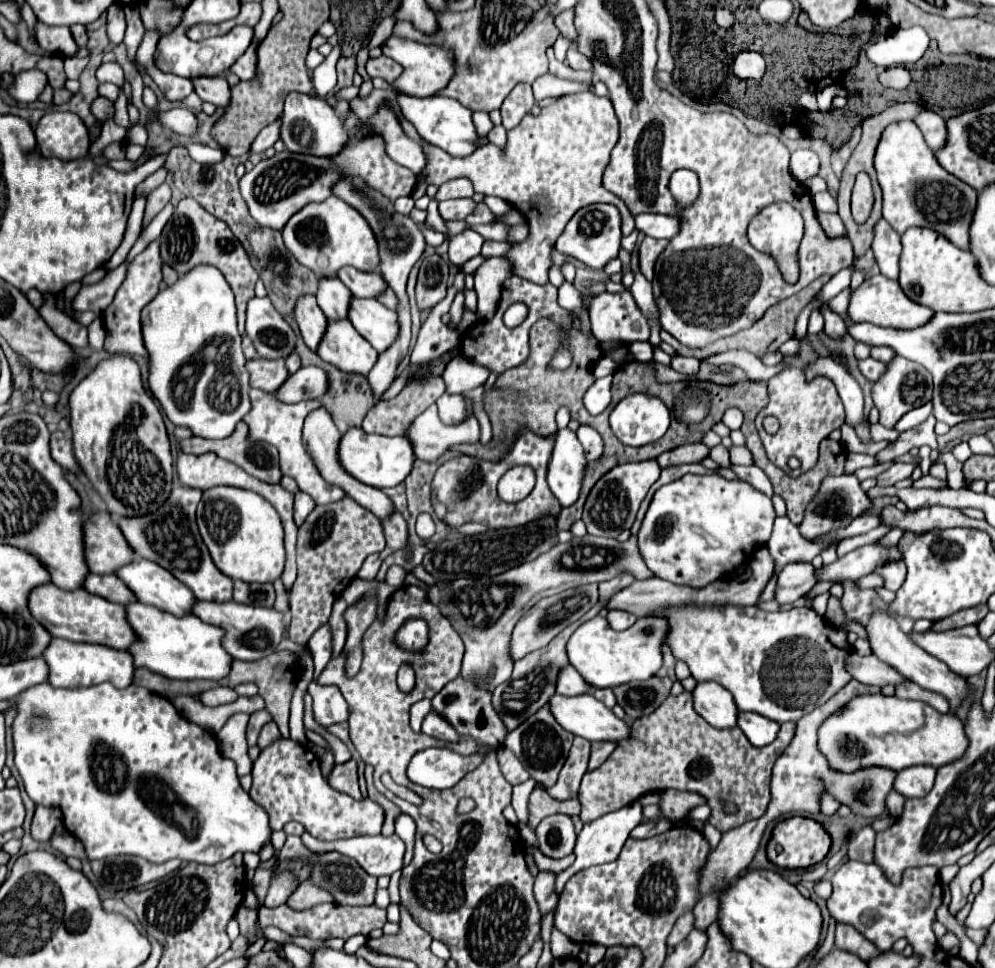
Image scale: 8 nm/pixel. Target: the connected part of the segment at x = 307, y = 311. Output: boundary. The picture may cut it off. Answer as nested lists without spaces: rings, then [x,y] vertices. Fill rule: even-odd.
[[[305,295],[297,301],[295,307],[295,319],[303,333],[303,341],[311,351],[317,351],[317,345],[321,343],[321,337],[327,329],[327,317],[321,313],[321,307],[317,305],[317,299],[313,295]]]

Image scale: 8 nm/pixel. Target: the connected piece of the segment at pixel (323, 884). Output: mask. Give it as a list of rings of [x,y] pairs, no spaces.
[[[287,837],[279,861],[285,859],[303,859],[305,863],[311,865],[311,875],[309,881],[325,891],[329,891],[335,897],[337,905],[371,905],[373,903],[373,895],[377,889],[377,879],[369,877],[369,873],[365,873],[365,869],[361,869],[357,865],[357,861],[353,861],[351,857],[345,857],[337,851],[331,853],[315,853],[311,849],[307,849],[299,837]]]

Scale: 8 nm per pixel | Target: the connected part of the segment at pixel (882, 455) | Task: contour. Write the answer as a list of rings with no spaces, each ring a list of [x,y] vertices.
[[[931,415],[925,423],[921,423],[919,427],[915,429],[909,429],[905,433],[899,435],[897,441],[893,441],[889,447],[885,447],[883,451],[879,451],[875,455],[877,463],[883,465],[883,463],[891,463],[895,461],[897,457],[909,453],[909,449],[913,447],[921,447],[921,445],[929,445],[931,449],[937,449],[937,441],[935,441],[935,417]]]

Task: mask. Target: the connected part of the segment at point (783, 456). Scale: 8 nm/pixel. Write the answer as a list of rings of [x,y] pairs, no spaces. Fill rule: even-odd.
[[[809,335],[801,337],[799,339],[799,353],[797,355],[791,355],[791,357],[783,357],[783,365],[785,369],[779,371],[775,377],[769,379],[769,403],[767,407],[763,407],[755,419],[755,425],[757,425],[757,431],[761,435],[761,441],[765,445],[765,451],[767,451],[767,457],[779,467],[783,469],[789,477],[799,477],[803,473],[807,473],[809,469],[813,469],[817,465],[817,459],[819,459],[819,443],[829,437],[829,433],[833,429],[839,429],[845,421],[845,411],[843,411],[843,403],[841,403],[841,397],[835,389],[835,383],[823,375],[815,377],[811,383],[805,381],[805,369],[807,369],[807,363],[813,363],[817,361],[819,355],[817,351],[813,349],[811,341],[809,341]],[[765,415],[775,415],[781,423],[779,431],[775,435],[769,435],[761,421]],[[789,457],[797,457],[801,461],[801,469],[795,469],[791,471],[787,467],[787,461]]]

